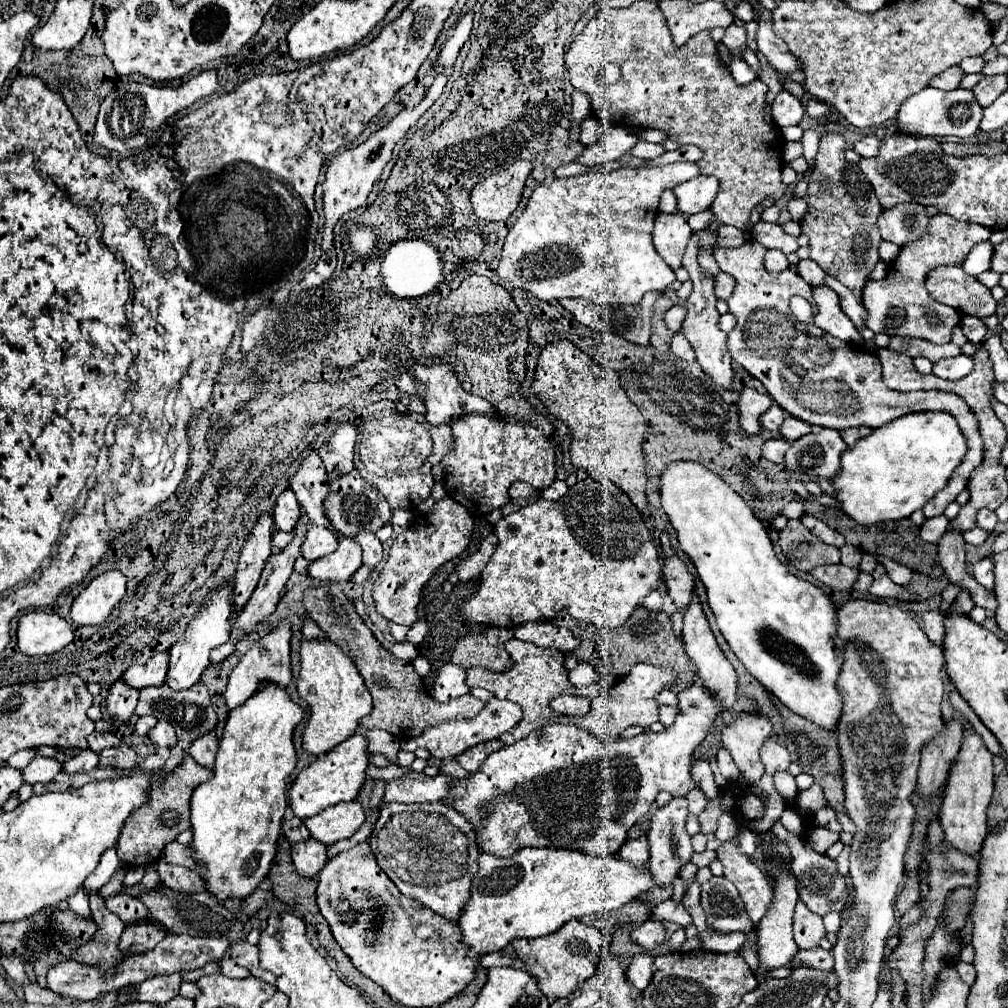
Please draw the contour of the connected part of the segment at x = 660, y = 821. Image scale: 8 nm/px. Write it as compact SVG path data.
M671 799L669 805L657 809L651 817L649 825L649 845L651 845L651 859L649 859L649 871L653 873L653 881L657 887L671 885L681 871L681 865L687 863L693 855L691 837L685 831L685 817L687 817L687 799Z

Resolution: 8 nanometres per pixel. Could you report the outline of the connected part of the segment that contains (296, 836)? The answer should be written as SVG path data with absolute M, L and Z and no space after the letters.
M293 817L293 819L289 819L289 821L283 823L283 833L285 833L285 837L287 837L287 841L289 841L291 845L293 845L293 843L299 843L299 841L305 841L305 839L309 837L307 827L305 827L303 821L297 819L297 817Z

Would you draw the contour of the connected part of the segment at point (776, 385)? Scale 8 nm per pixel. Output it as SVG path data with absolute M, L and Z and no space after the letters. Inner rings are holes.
M747 241L737 249L721 249L721 247L715 249L719 269L733 275L735 279L735 291L727 299L729 313L737 317L737 325L729 333L729 353L733 361L737 361L755 379L759 379L781 409L817 427L829 427L841 431L847 427L867 425L875 429L907 413L921 413L921 411L951 413L957 425L965 433L967 455L961 461L961 465L953 471L953 477L949 477L949 485L945 485L945 489L941 489L941 493L937 493L937 497L933 497L933 501L929 501L929 505L923 507L925 517L941 515L945 507L951 501L955 501L955 497L965 489L969 473L983 461L983 441L977 431L977 419L973 411L967 407L967 403L961 397L953 393L943 393L943 391L901 393L887 389L883 385L881 363L875 353L867 353L857 345L851 347L851 343L845 343L829 333L823 333L813 323L797 321L789 309L789 299L795 295L805 297L813 305L815 313L817 307L811 297L811 285L807 285L791 269L785 269L781 273L769 273L763 267L765 251L767 249L757 241ZM833 381L837 381L837 385L845 385L849 393L857 395L857 405L861 405L857 413L849 413L849 417L837 417L837 413L817 413L817 409L809 409L809 405L801 401L801 393L813 393L813 389L829 389Z

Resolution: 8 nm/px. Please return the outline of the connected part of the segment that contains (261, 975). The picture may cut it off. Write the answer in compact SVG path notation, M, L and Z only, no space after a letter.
M239 941L239 943L235 943L235 945L231 947L231 959L233 959L237 965L249 969L249 973L251 973L253 977L257 977L257 979L261 979L261 981L265 981L265 983L269 983L269 985L275 983L275 975L273 975L273 973L259 969L259 949L257 949L257 945L251 945L249 941Z

